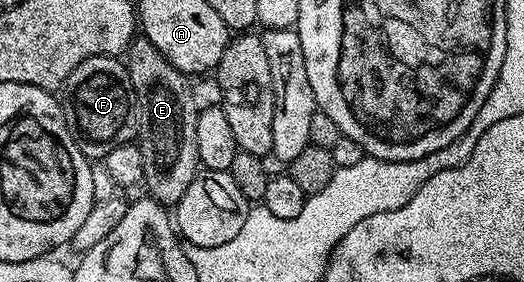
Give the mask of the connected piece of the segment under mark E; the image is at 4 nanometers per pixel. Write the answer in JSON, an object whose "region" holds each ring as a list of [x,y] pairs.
{"region":[[[145,38],[131,42],[124,63],[138,103],[136,143],[144,157],[144,188],[163,206],[176,206],[184,198],[184,190],[192,186],[192,178],[200,171],[196,154],[196,118],[200,104],[194,101],[187,73],[176,70],[156,46]]]}

